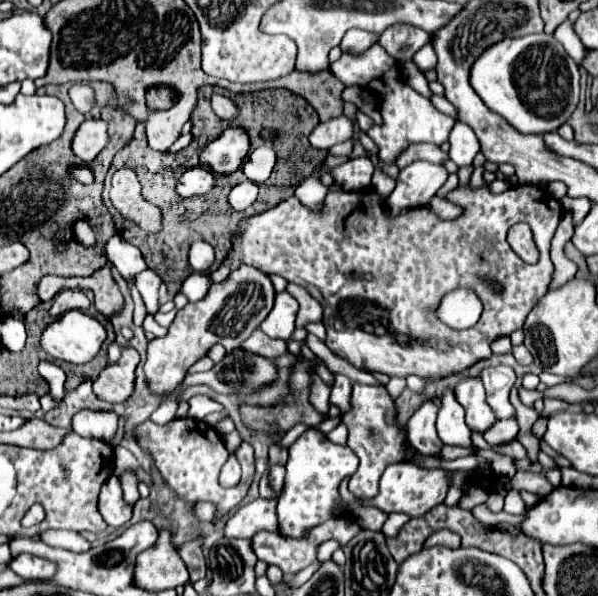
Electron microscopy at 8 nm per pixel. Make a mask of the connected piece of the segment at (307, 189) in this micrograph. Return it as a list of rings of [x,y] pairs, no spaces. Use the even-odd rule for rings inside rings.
[[[310,176],[310,178],[306,178],[298,188],[296,188],[296,198],[304,204],[304,206],[308,206],[310,210],[318,210],[320,212],[320,208],[324,208],[322,206],[322,202],[324,202],[324,196],[328,194],[328,190],[326,190],[326,186],[324,184],[320,184],[320,180],[316,178],[316,176]]]

